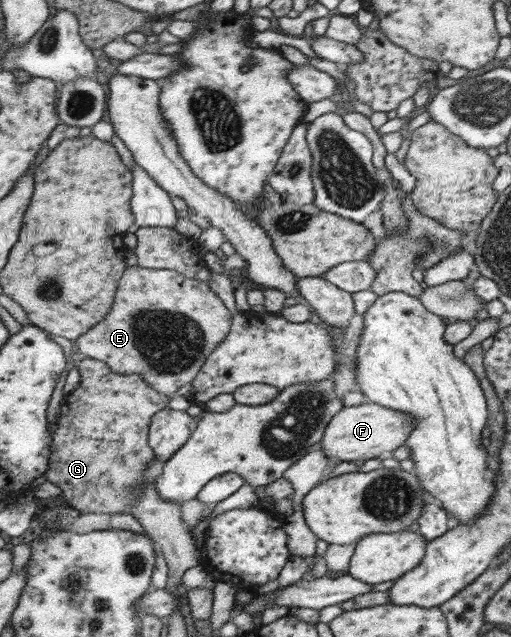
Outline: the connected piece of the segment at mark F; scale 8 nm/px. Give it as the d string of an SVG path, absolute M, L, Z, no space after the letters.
M366 400L358 406L345 407L336 415L318 447L337 463L383 458L404 446L416 426L415 417L409 413Z

